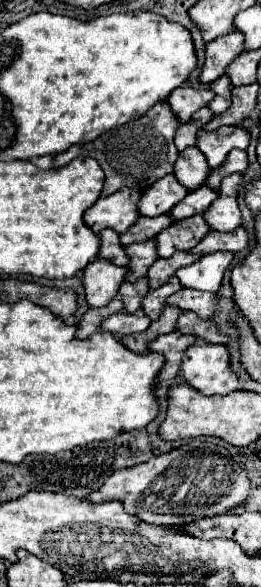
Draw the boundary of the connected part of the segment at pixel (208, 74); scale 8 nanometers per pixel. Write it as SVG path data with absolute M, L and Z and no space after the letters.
M232 31L228 35L222 35L210 43L206 43L206 61L200 69L200 83L212 83L220 75L224 75L224 69L244 51L242 47L242 33Z

